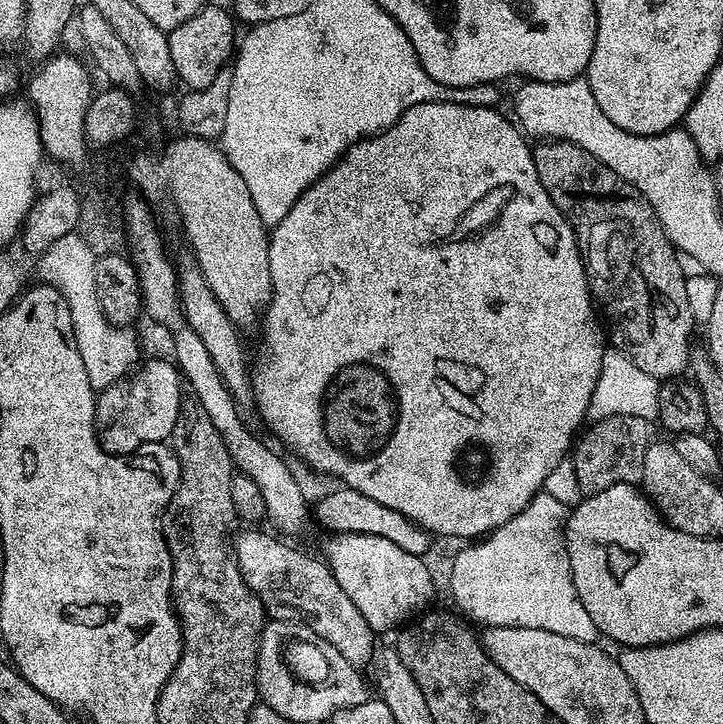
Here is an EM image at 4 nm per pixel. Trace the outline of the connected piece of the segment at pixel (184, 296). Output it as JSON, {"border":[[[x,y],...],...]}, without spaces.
{"border":[[[188,260],[184,264],[181,263],[177,280],[179,282],[180,304],[185,320],[191,329],[198,334],[198,338],[201,338],[205,343],[210,358],[214,360],[215,368],[236,402],[236,407],[246,412],[248,408],[251,409],[255,405],[255,396],[252,388],[250,364],[246,362],[246,354],[238,338],[240,334],[236,325],[226,314],[224,307],[218,302],[213,291],[210,290],[209,284],[206,283],[204,275],[193,261]]]}

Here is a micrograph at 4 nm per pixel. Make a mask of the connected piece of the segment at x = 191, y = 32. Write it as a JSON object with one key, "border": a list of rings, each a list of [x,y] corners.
{"border":[[[212,2],[205,3],[204,7],[196,11],[189,20],[168,32],[170,58],[174,62],[176,80],[184,83],[185,89],[210,86],[210,82],[218,78],[218,74],[233,59],[237,51],[236,28],[238,29],[238,24],[233,13],[227,7],[224,8],[219,8]]]}

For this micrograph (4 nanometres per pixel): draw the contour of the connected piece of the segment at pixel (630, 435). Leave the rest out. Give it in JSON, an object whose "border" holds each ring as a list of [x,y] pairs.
{"border":[[[611,416],[589,423],[579,433],[570,452],[581,493],[601,492],[619,484],[639,485],[644,479],[646,450],[658,440],[655,427],[653,421],[633,416]]]}

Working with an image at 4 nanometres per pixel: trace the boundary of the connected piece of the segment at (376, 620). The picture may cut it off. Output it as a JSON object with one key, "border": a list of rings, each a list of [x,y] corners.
{"border":[[[337,532],[331,539],[326,563],[332,569],[338,586],[346,590],[350,602],[362,610],[362,618],[366,618],[373,632],[391,633],[419,617],[429,607],[432,572],[424,556],[410,554],[376,534]]]}

